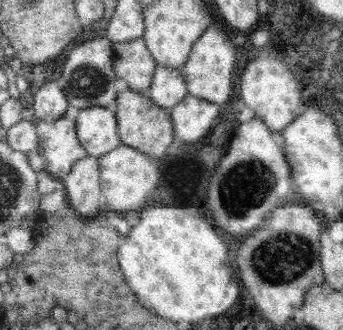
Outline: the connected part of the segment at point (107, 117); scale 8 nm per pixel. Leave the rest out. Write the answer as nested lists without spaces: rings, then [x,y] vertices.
[[[95,106],[75,112],[78,135],[88,155],[101,158],[122,146],[115,111]]]

